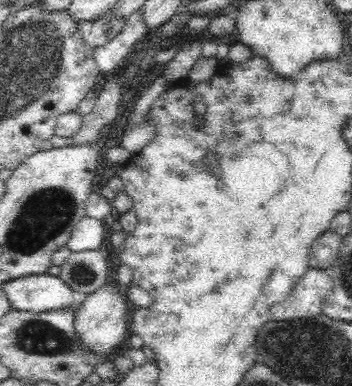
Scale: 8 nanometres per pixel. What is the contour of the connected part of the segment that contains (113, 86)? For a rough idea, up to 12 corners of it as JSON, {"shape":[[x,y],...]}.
{"shape":[[120,80],[107,82],[68,139],[54,134],[53,149],[96,142],[101,128],[116,118]]}

